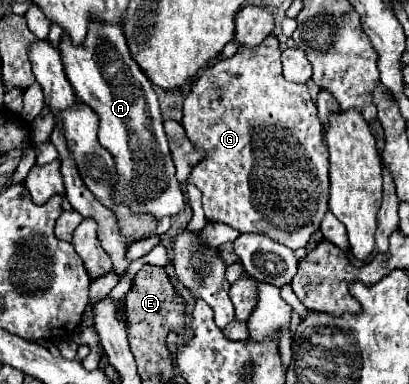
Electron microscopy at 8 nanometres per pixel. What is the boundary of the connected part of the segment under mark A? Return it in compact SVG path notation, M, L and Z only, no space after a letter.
M94 21L80 47L74 47L64 35L60 55L76 97L100 117L100 145L114 155L120 175L116 199L128 203L132 213L152 213L156 219L182 213L186 209L186 201L174 175L158 99L152 83L132 59L122 29L118 25Z

